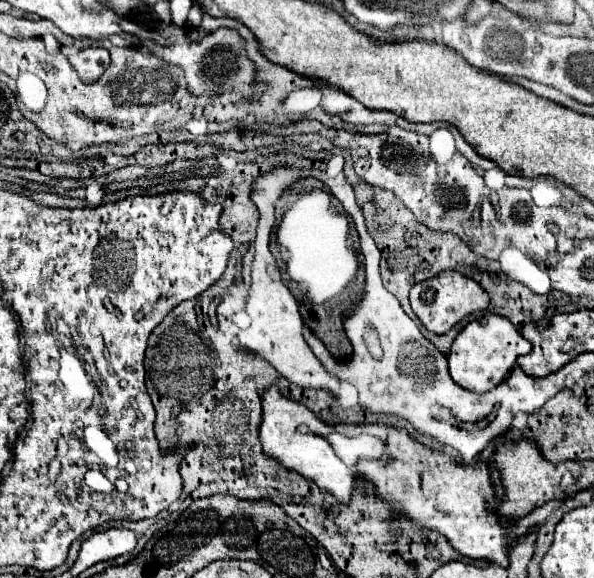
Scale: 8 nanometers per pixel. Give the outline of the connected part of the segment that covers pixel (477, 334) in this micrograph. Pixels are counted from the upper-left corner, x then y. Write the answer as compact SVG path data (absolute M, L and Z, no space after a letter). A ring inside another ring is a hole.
M484 314L482 318L468 322L456 336L448 354L450 376L470 392L488 392L508 376L516 358L528 354L530 350L532 344L522 338L522 334L514 328L512 322L508 322L508 318L498 314Z

